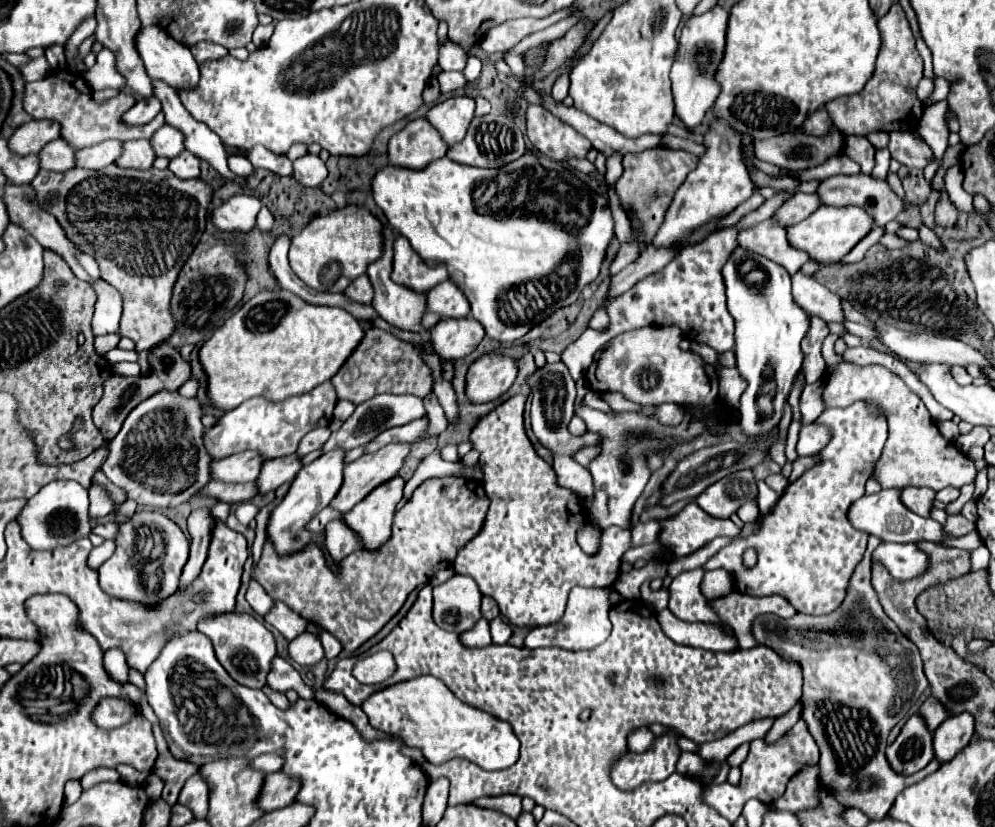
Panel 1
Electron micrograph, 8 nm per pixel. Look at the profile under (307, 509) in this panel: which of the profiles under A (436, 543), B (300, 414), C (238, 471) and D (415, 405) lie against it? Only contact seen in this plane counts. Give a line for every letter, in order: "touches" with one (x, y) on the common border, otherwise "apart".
A: touches (287, 552)
B: apart
C: apart
D: touches (335, 448)

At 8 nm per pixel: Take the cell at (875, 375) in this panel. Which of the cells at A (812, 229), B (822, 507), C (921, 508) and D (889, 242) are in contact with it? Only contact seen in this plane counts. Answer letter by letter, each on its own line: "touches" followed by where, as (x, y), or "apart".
A: apart
B: touches (886, 422)
C: touches (919, 486)
D: apart

